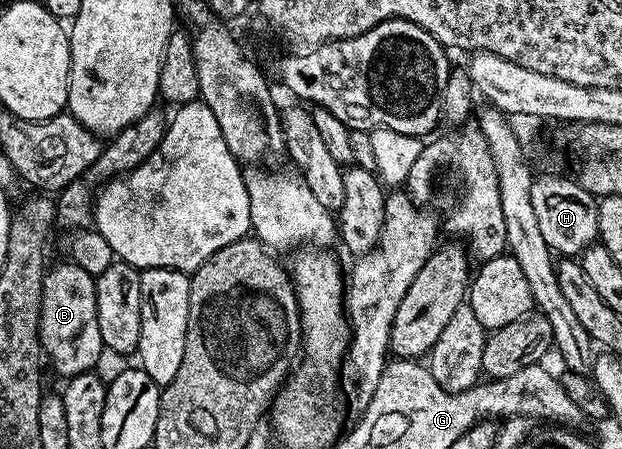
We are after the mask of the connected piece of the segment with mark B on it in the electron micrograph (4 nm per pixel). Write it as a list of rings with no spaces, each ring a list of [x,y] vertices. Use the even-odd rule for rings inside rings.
[[[71,263],[56,265],[47,270],[42,283],[40,303],[40,347],[43,356],[64,379],[91,373],[98,355],[105,349],[102,331],[98,331],[98,299],[96,278],[82,267]]]

